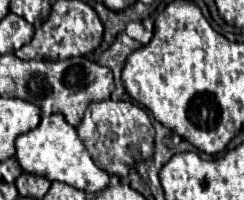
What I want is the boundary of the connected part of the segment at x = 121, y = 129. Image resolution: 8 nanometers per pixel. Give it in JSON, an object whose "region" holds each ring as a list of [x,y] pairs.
{"region":[[[125,100],[91,102],[85,110],[81,124],[77,126],[77,134],[85,144],[87,152],[91,154],[91,158],[95,160],[95,164],[111,176],[125,178],[131,166],[151,160],[155,154],[153,124],[147,112],[133,102],[125,102]]]}

